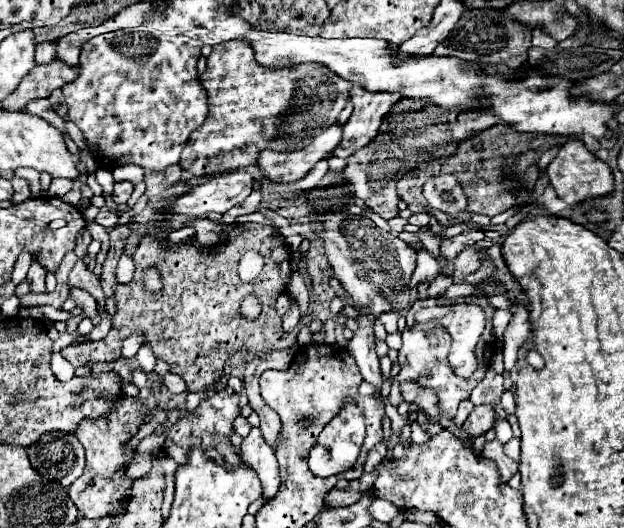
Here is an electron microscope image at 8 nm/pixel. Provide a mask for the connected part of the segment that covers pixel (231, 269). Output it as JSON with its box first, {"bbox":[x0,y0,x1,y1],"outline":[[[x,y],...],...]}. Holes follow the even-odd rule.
{"bbox":[60,223,292,391],"outline":[[[242,223],[242,225],[226,229],[224,235],[226,235],[224,241],[220,241],[214,247],[206,247],[206,249],[194,245],[190,239],[186,239],[186,241],[178,243],[176,247],[172,247],[172,245],[166,243],[168,239],[162,239],[156,233],[144,235],[140,245],[136,247],[136,253],[134,253],[136,271],[134,271],[132,281],[130,283],[120,283],[114,289],[116,315],[112,319],[110,333],[100,341],[86,341],[86,343],[78,343],[78,345],[68,345],[60,353],[74,367],[90,363],[90,361],[116,361],[120,357],[122,341],[130,333],[142,331],[144,341],[152,347],[154,355],[158,359],[164,359],[170,365],[170,371],[178,373],[186,381],[188,391],[204,391],[212,383],[220,381],[220,377],[224,373],[222,371],[224,361],[226,361],[230,351],[242,349],[242,347],[246,347],[250,353],[270,351],[276,345],[276,341],[284,335],[282,319],[276,313],[276,299],[278,299],[280,293],[286,291],[286,287],[290,283],[290,277],[292,277],[292,251],[290,251],[290,247],[286,245],[286,241],[280,235],[274,235],[274,229],[270,225],[262,225],[262,223]],[[248,249],[258,251],[264,257],[266,265],[264,265],[264,271],[256,279],[244,283],[238,277],[238,261]],[[148,265],[156,265],[160,269],[160,273],[162,273],[164,287],[162,287],[162,291],[158,295],[146,293],[142,289],[142,285],[140,285],[142,283],[142,271]],[[246,295],[256,295],[260,299],[260,303],[262,303],[262,313],[256,319],[246,319],[240,313],[240,305],[242,305],[242,299]]]}

